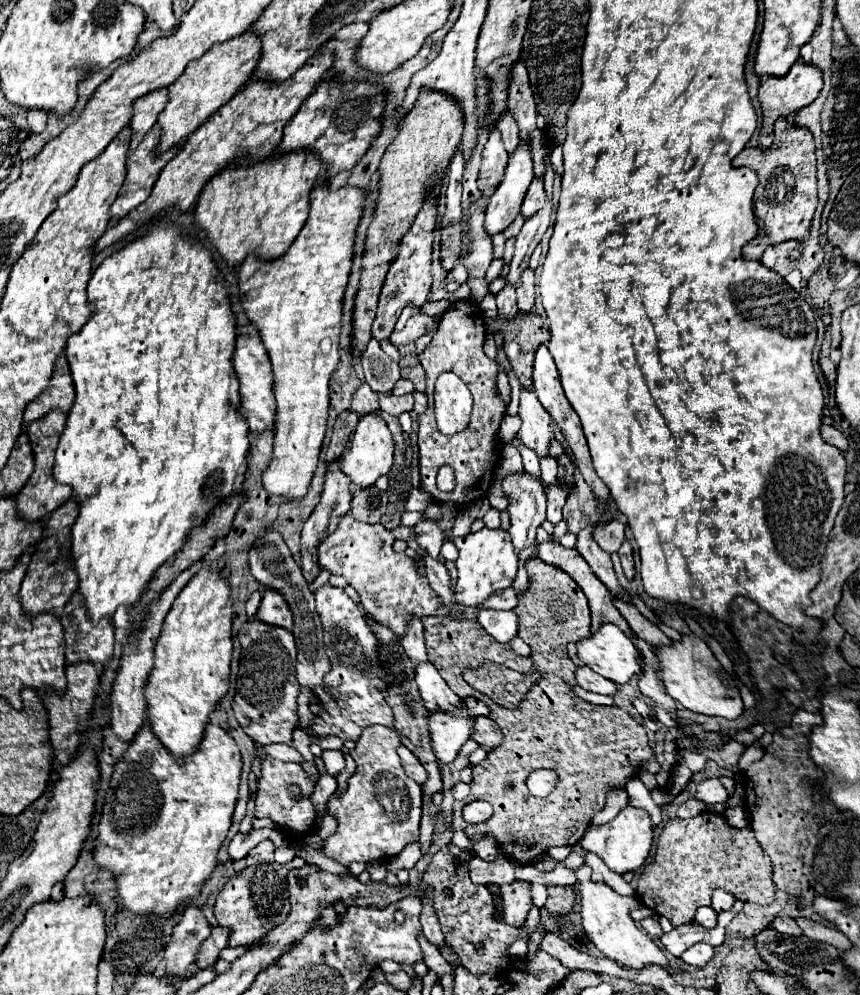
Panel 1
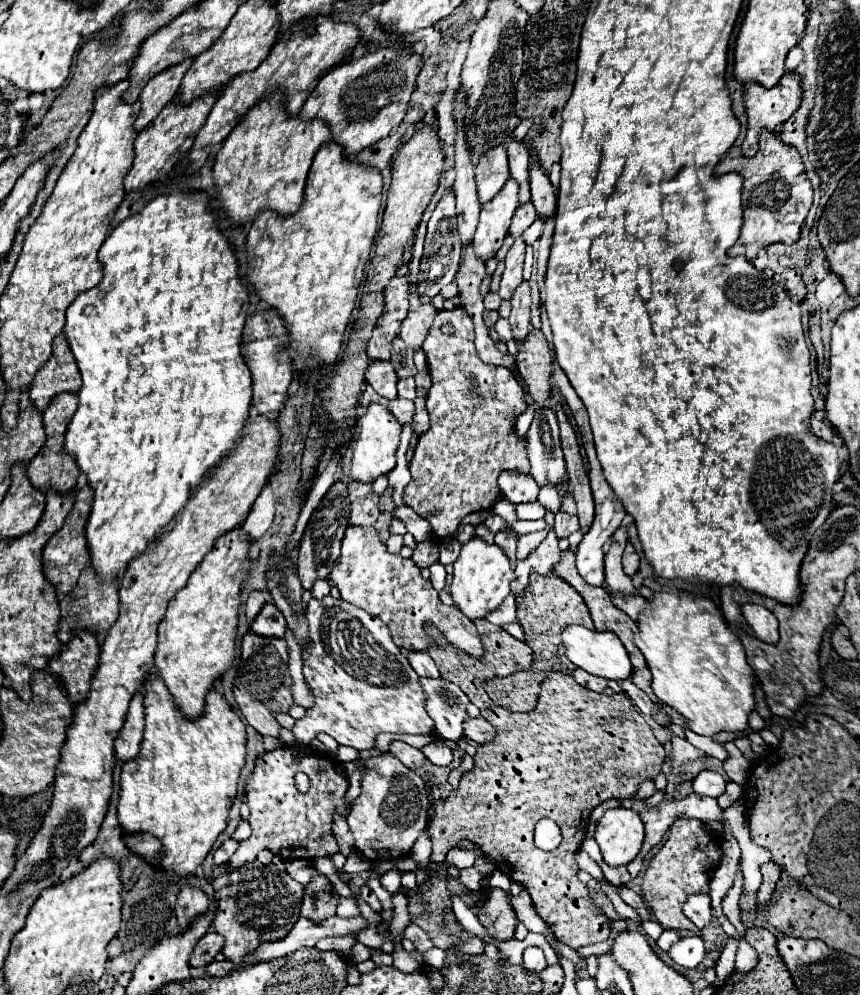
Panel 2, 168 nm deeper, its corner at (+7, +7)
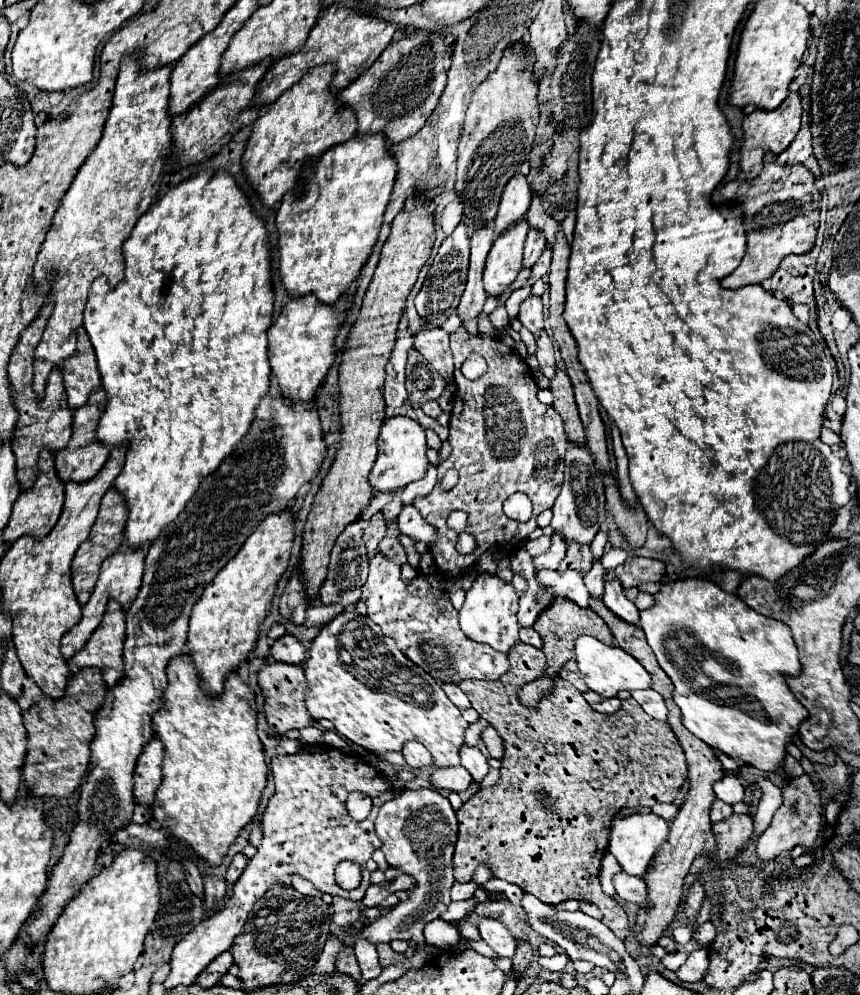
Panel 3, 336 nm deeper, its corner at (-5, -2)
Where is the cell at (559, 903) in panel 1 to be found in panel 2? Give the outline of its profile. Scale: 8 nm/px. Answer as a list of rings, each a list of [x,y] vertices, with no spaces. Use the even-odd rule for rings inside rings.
[[[476,621],[476,629],[482,633],[484,643],[484,657],[474,659],[453,645],[446,643],[438,629],[430,629],[426,625],[426,633],[430,633],[437,644],[428,649],[428,655],[440,669],[440,675],[456,683],[468,699],[482,711],[482,717],[496,727],[496,739],[490,743],[484,743],[476,751],[476,767],[466,773],[460,781],[460,785],[450,791],[446,797],[436,799],[432,803],[434,815],[430,819],[430,841],[432,841],[432,861],[442,863],[446,859],[446,853],[456,847],[462,839],[468,839],[480,847],[484,857],[492,859],[494,865],[506,873],[512,881],[526,887],[530,893],[534,907],[538,915],[546,921],[546,925],[554,931],[556,939],[572,949],[598,943],[610,937],[610,917],[592,901],[588,885],[578,879],[578,863],[574,859],[574,853],[580,849],[574,845],[560,845],[554,851],[542,851],[534,845],[534,825],[548,817],[558,823],[562,829],[562,835],[566,833],[586,833],[590,813],[596,805],[608,799],[626,799],[636,795],[638,785],[646,779],[656,779],[662,771],[662,763],[666,759],[666,751],[660,745],[660,741],[654,737],[650,725],[644,721],[644,717],[634,709],[632,701],[624,693],[616,693],[612,689],[604,693],[590,693],[588,689],[582,689],[570,675],[566,675],[564,685],[562,681],[552,683],[550,697],[538,699],[538,705],[532,713],[512,713],[508,709],[502,709],[496,705],[488,693],[484,691],[482,683],[490,677],[506,677],[514,671],[528,669],[532,661],[532,649],[524,643],[514,639],[510,633],[498,625],[492,625],[488,621]]]

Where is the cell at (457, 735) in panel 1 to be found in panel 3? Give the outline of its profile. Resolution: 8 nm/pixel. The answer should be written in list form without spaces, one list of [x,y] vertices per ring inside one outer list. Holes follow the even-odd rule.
[[[450,766],[450,768],[442,768],[440,772],[432,774],[430,782],[438,790],[446,788],[446,790],[452,790],[452,792],[460,792],[460,790],[468,788],[472,778],[470,778],[470,774],[466,774],[464,766]]]

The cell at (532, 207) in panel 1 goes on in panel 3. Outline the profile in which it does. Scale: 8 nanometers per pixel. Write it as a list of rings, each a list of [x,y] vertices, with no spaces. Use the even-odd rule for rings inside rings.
[[[530,228],[526,242],[524,242],[524,266],[532,268],[536,264],[536,260],[540,258],[540,252],[544,250],[546,238],[542,238],[542,232]]]

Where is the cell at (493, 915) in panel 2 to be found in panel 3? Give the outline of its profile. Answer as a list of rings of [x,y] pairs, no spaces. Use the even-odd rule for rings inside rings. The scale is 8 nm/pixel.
[[[518,940],[518,946],[516,946],[516,954],[512,958],[512,968],[516,970],[516,976],[524,976],[524,970],[528,968],[528,964],[532,962],[532,956],[534,956],[534,950],[530,946],[528,940]]]

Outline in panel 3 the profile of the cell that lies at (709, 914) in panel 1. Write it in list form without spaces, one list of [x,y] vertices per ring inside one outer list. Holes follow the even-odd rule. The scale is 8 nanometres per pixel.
[[[704,922],[704,924],[700,924],[696,930],[694,930],[694,938],[700,942],[700,946],[710,946],[710,942],[714,940],[714,936],[716,936],[716,928],[714,928],[714,924],[712,922]]]

